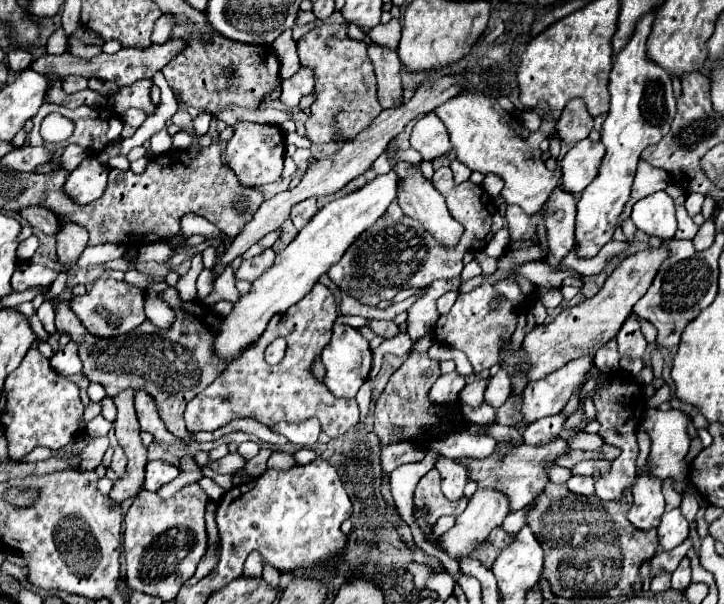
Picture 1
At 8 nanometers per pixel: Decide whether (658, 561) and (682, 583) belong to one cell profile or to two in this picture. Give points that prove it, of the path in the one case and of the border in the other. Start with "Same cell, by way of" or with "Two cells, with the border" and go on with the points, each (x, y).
Two cells, with the border (671, 574), (676, 570), (676, 567), (680, 564), (680, 561), (684, 557), (686, 557)

